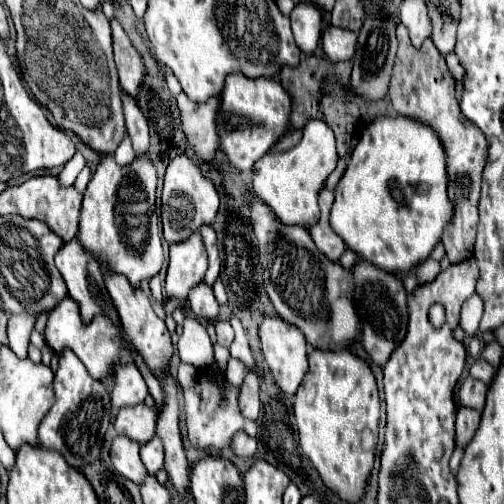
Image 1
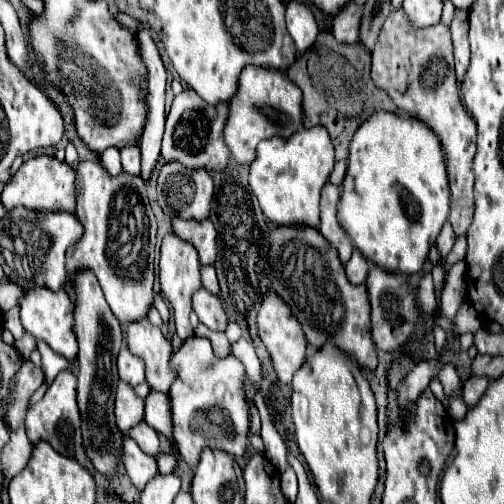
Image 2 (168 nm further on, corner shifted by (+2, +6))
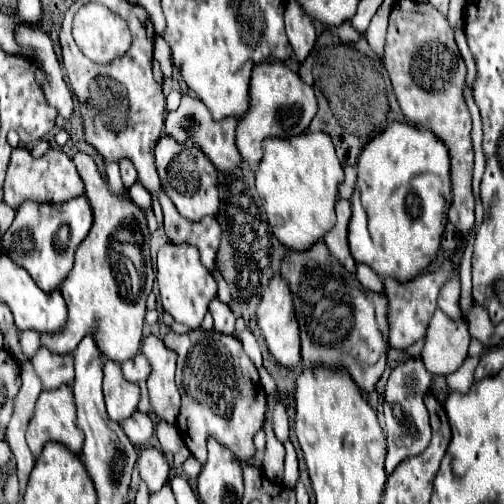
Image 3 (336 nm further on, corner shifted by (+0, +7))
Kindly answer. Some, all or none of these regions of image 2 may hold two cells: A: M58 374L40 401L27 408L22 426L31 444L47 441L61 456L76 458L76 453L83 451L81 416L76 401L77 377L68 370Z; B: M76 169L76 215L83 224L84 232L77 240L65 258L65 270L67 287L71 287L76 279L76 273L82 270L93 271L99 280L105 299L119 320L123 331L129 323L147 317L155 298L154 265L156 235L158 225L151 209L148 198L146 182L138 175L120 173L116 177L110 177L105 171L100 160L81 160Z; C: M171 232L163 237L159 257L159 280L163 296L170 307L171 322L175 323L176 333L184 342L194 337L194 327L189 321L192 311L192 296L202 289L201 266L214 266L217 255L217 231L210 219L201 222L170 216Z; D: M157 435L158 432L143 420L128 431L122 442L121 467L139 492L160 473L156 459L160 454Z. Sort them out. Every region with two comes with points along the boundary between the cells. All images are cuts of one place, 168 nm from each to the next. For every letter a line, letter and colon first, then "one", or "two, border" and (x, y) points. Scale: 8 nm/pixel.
A: one
B: one
C: two, border (171, 232), (192, 245), (201, 265)
D: two, border (127, 434), (145, 452), (155, 456)

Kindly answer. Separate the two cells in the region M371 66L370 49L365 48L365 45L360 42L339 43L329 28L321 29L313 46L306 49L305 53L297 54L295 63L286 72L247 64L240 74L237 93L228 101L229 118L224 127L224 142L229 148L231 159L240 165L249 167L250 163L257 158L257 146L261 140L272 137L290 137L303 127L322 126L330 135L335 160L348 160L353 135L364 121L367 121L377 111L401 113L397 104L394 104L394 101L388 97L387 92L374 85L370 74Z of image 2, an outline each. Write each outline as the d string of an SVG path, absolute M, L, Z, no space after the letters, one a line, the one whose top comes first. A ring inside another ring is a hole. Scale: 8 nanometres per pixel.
M323 28L313 46L305 53L297 54L295 63L286 70L289 79L302 91L303 127L322 126L327 129L336 161L348 160L353 135L375 112L401 113L387 92L374 85L371 66L371 51L365 45L360 42L341 44L335 40L329 28Z
M247 64L238 82L237 93L228 101L229 118L224 127L224 142L229 148L231 159L240 165L250 166L257 158L257 146L261 140L272 137L290 137L302 130L302 91L289 79L286 72L270 67Z

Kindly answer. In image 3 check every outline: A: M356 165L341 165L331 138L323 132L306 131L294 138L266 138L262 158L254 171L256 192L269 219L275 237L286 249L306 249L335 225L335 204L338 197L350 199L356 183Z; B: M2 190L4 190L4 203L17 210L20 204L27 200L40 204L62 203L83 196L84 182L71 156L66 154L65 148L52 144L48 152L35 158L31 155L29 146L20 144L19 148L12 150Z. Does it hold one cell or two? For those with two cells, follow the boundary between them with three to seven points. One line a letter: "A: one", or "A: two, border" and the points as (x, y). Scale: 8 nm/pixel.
A: two, border (342, 165), (343, 178), (337, 185), (338, 196)
B: one

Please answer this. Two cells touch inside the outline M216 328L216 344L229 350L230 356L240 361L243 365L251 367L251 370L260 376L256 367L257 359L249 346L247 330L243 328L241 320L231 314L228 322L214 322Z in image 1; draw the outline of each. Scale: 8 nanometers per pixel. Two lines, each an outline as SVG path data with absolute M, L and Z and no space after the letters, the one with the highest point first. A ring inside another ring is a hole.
M231 314L228 323L230 323L229 325L234 330L233 333L235 333L235 341L228 349L230 356L240 361L243 365L251 367L251 370L259 377L259 369L256 367L257 359L254 358L254 352L251 351L252 346L249 346L247 330L243 328L243 323L234 314Z
M214 322L216 328L216 344L225 347L227 350L235 341L235 333L228 322Z

